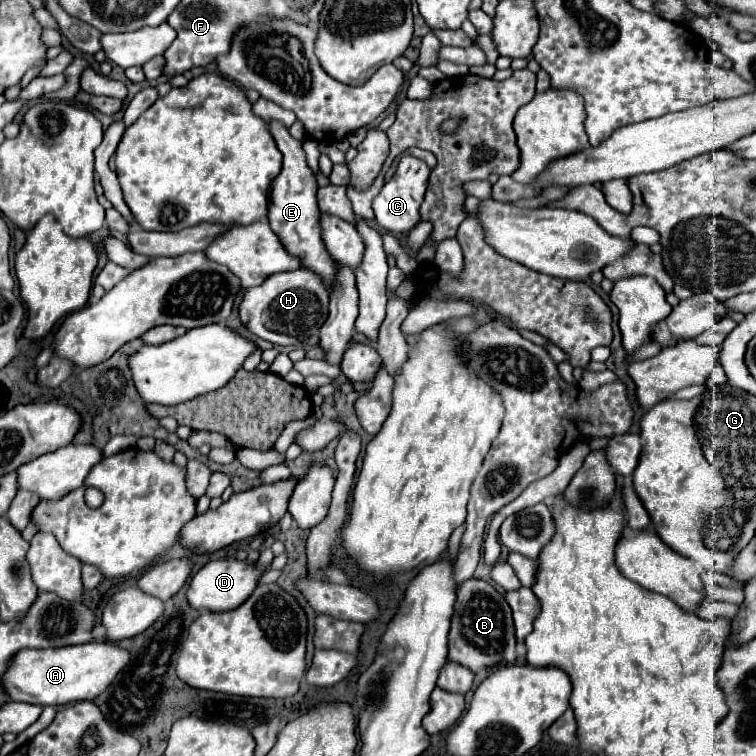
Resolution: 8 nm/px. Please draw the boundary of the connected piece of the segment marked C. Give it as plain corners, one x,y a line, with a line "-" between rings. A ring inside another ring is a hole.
404,156
396,168
396,174
384,184
382,192
374,198
374,214
376,222
392,234
408,234
418,222
420,222
420,204
428,186
428,174
430,168
412,156

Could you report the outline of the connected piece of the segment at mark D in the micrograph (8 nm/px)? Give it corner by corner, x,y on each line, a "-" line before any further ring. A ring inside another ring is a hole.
210,560
202,570
198,570
188,586
186,600
194,610
210,610
210,612
228,612
240,606
256,588
258,578
268,568
256,568
250,562
240,560

